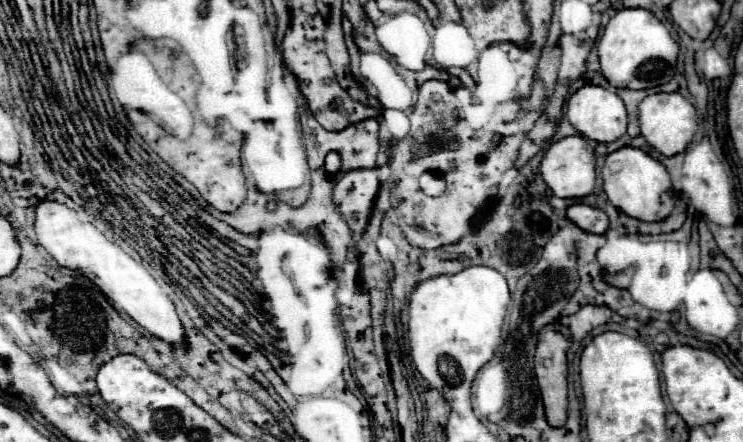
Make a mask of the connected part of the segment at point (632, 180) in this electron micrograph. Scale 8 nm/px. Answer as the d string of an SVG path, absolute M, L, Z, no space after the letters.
M621 148L611 152L603 166L603 190L609 202L623 214L637 218L641 222L661 222L673 210L673 190L671 180L661 162L637 148Z

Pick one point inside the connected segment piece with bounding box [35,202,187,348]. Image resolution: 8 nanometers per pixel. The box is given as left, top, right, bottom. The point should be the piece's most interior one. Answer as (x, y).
(78, 246)

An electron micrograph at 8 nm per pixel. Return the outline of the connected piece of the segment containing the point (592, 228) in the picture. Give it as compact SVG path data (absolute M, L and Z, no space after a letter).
M573 204L567 208L567 218L575 222L581 230L591 234L605 234L609 228L609 218L603 210L587 206L587 204Z

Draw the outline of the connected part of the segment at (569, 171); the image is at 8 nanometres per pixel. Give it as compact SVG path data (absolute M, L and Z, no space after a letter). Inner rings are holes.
M567 136L549 146L545 152L541 166L541 178L553 190L557 198L583 198L595 188L595 156L593 148L587 144L583 136Z

